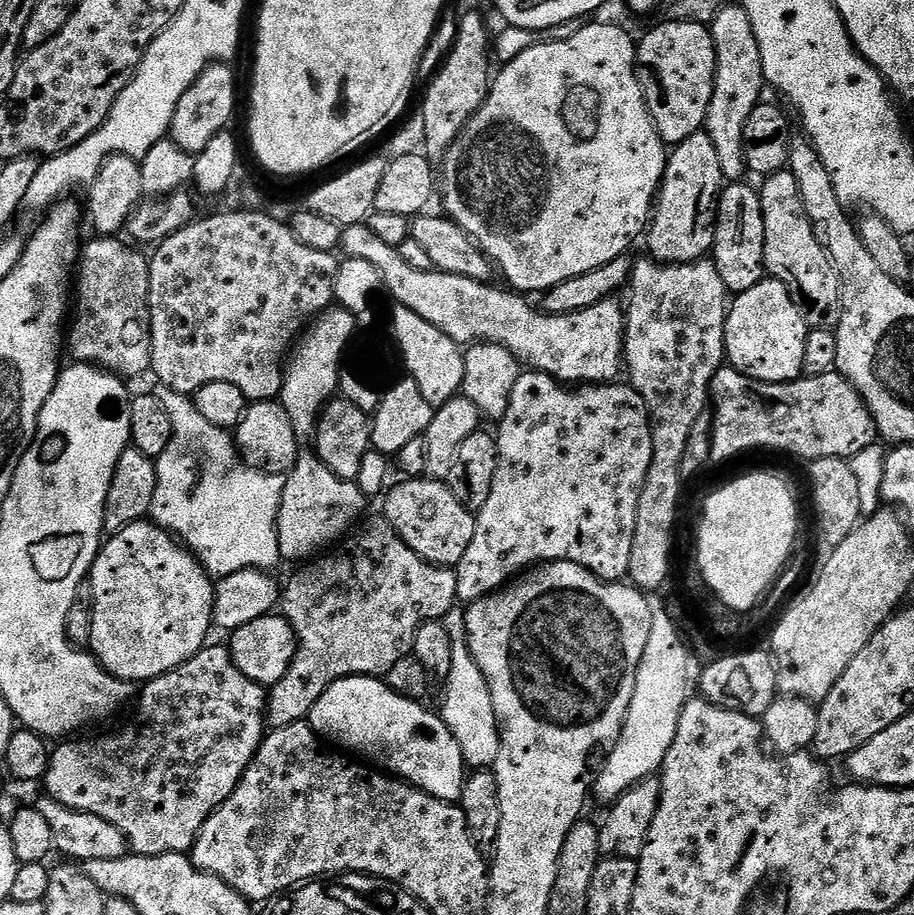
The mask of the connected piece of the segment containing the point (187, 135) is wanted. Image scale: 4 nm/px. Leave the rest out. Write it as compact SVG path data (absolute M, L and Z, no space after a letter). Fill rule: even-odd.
M217 62L210 65L182 94L182 102L174 110L172 119L171 140L182 150L199 154L206 150L209 144L219 132L225 131L229 127L228 123L232 120L232 115L236 112L236 76L232 73L233 65L228 62Z

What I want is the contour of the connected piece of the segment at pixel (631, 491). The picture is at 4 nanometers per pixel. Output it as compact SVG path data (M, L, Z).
M521 371L518 382L514 382L514 394L510 394L510 406L506 406L506 414L498 421L500 432L495 433L498 446L498 470L494 474L494 486L490 486L490 498L475 513L476 529L474 539L466 554L462 554L462 562L455 566L458 582L457 601L465 605L474 604L483 596L505 587L513 578L519 577L525 570L554 560L569 560L581 564L600 580L620 582L630 570L630 550L634 546L634 526L638 522L638 498L642 494L642 486L646 482L646 474L650 470L650 462L654 454L652 441L652 418L646 410L646 402L633 390L627 382L613 382L595 386L568 387L545 372Z

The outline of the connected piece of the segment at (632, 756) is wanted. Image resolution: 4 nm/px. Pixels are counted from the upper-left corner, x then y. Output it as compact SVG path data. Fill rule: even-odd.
M649 599L650 606L650 642L646 642L646 654L642 654L642 662L638 666L638 674L634 682L634 698L630 698L630 710L626 714L626 722L622 726L622 734L614 746L612 753L604 759L600 773L596 776L594 796L604 806L615 804L626 790L630 790L647 776L655 776L664 767L664 759L670 750L670 742L674 742L674 734L678 730L678 718L682 714L685 702L690 698L688 692L688 648L682 637L676 633L677 621L668 613L665 601Z

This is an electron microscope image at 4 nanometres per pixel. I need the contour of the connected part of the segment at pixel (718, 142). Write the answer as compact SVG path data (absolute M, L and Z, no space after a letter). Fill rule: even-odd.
M739 3L726 6L712 19L710 25L716 51L716 77L714 98L710 98L706 131L714 150L718 150L718 162L722 166L725 181L740 182L745 179L744 131L750 114L754 114L760 96L766 89L762 54L758 50L758 38L754 38L754 26L750 26L750 14Z

